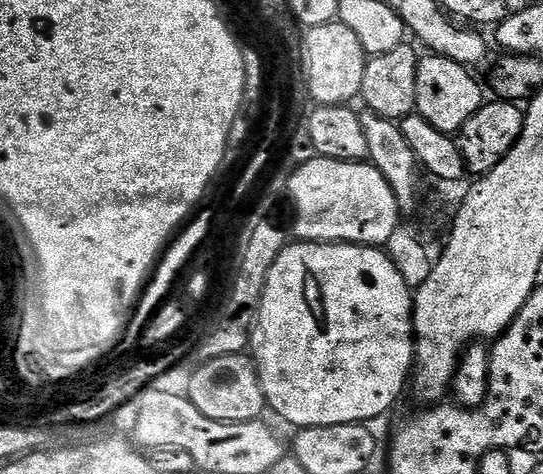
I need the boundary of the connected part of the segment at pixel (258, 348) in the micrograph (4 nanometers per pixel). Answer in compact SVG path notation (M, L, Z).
M293 242L285 247L279 254L279 258L275 258L275 266L271 266L271 270L267 274L267 282L263 290L263 298L259 306L259 314L257 315L257 324L253 327L253 338L251 341L251 356L257 366L257 377L261 383L261 389L265 395L266 405L270 409L274 408L283 419L289 424L294 424L294 429L310 428L311 426L339 426L340 424L365 424L373 422L376 416L381 416L384 412L389 412L393 408L393 403L400 398L404 392L407 392L407 385L411 380L411 373L415 367L415 337L413 335L413 298L414 293L407 286L407 282L403 282L403 274L399 274L399 270L395 270L395 262L391 262L388 251L382 250L377 246L366 246L364 244L310 244L308 242Z

